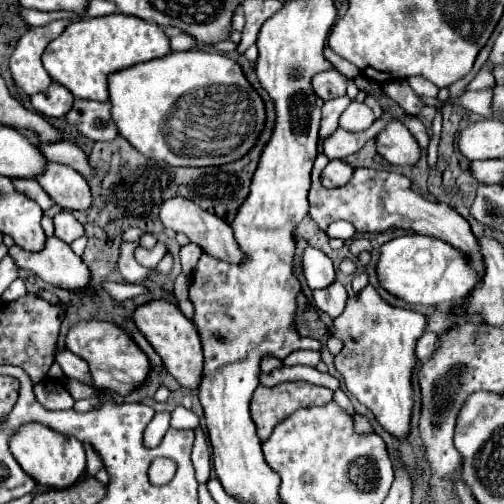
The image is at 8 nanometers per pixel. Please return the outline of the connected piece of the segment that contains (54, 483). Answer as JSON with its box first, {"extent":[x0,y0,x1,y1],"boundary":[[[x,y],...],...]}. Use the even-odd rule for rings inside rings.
{"extent":[10,425,86,489],"boundary":[[[22,425],[10,439],[10,451],[26,473],[30,473],[40,485],[54,489],[68,489],[86,475],[86,455],[80,441],[50,431],[44,425]]]}

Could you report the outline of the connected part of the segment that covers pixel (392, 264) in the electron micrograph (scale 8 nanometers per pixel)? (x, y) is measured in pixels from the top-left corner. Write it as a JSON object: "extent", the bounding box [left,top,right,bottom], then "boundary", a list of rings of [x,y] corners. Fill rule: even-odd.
{"extent":[376,235,478,305],"boundary":[[[404,235],[384,243],[380,247],[376,275],[390,295],[408,305],[446,305],[468,295],[478,283],[478,275],[456,249],[440,239],[424,235]]]}

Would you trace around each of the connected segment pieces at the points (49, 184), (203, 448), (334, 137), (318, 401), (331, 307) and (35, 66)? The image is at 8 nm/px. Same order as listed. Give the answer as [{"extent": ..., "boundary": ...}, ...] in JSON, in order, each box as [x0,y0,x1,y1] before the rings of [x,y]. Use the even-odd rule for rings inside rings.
[{"extent":[36,163,92,209],"boundary":[[[46,163],[40,177],[36,177],[48,197],[62,209],[88,209],[92,203],[88,181],[68,165]]]},{"extent":[192,427,211,483],"boundary":[[[197,427],[194,433],[195,440],[194,449],[192,449],[192,463],[194,463],[194,469],[196,469],[196,479],[200,483],[206,483],[210,479],[211,473],[209,445],[206,437],[204,437],[204,431],[200,427]]]},{"extent":[324,113,392,159],"boundary":[[[384,113],[382,119],[374,121],[374,125],[366,131],[358,131],[358,133],[350,133],[350,131],[344,131],[342,127],[338,127],[330,137],[324,139],[324,155],[328,159],[344,159],[356,151],[362,149],[362,145],[372,139],[388,121],[392,121],[392,115]]]},{"extent":[250,381,332,441],"boundary":[[[306,381],[280,383],[276,387],[258,385],[250,401],[250,415],[256,423],[258,437],[266,441],[274,425],[296,409],[306,405],[324,405],[328,401],[332,401],[330,389]]]},{"extent":[312,281,348,319],"boundary":[[[334,281],[332,285],[328,285],[324,289],[312,291],[312,297],[314,297],[316,309],[320,309],[320,311],[328,313],[332,319],[336,319],[342,313],[348,295],[346,295],[346,289],[342,287],[342,283]]]},{"extent":[10,21,68,95],"boundary":[[[52,21],[50,25],[44,27],[32,27],[16,43],[10,55],[10,73],[14,83],[24,93],[28,95],[40,93],[52,83],[50,75],[42,67],[40,55],[44,53],[46,45],[62,33],[66,25],[68,21]]]}]

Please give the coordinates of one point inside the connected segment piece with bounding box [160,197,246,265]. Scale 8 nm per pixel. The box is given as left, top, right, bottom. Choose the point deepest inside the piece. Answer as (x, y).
(215, 237)

